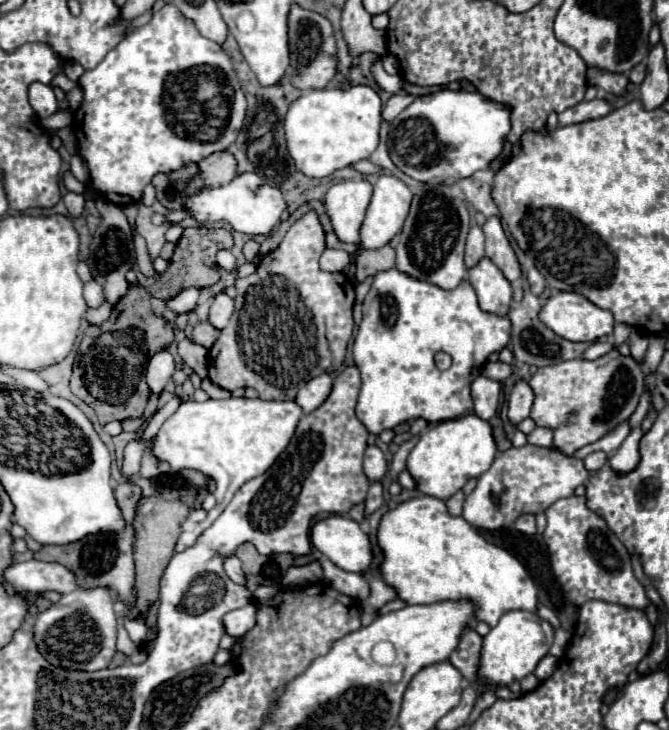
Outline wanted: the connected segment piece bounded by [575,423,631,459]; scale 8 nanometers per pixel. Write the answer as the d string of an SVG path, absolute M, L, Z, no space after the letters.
M623 423L623 425L619 425L617 429L613 429L609 435L605 435L603 439L599 439L597 443L579 449L579 451L575 453L575 457L585 459L585 457L587 457L589 453L593 453L593 451L605 451L607 455L611 455L611 453L615 453L615 451L621 447L621 443L625 441L625 437L627 437L629 433L631 433L631 425L629 425L629 423Z

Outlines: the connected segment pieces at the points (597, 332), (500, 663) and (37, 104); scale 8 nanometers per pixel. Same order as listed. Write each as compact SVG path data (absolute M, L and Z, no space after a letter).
M555 291L545 307L539 313L541 321L553 329L559 337L565 337L567 341L597 341L599 337L613 333L613 313L593 305L589 299L581 297L579 293L567 293L567 291Z
M509 611L505 613L499 623L483 637L483 649L477 667L475 685L481 687L483 683L493 687L507 687L513 681L521 681L525 675L533 673L541 657L547 655L549 647L553 645L553 627L539 619L537 613L525 611Z
M33 83L29 87L29 103L41 119L59 111L59 103L55 101L53 89L49 85L43 85L43 83Z

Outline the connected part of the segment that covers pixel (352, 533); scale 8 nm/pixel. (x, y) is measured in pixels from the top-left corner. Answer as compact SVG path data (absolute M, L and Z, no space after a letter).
M329 515L317 521L311 529L311 541L343 571L363 575L371 567L371 541L359 523L345 515Z

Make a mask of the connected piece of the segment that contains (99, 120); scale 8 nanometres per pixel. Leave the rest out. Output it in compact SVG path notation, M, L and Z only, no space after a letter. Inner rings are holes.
M171 3L157 11L147 25L131 31L95 69L85 71L79 85L83 89L83 103L73 119L79 155L89 167L93 187L105 195L107 201L121 207L137 203L153 175L169 173L187 163L199 163L203 157L215 151L227 151L237 139L247 113L247 99L239 87L231 59L225 55L221 45L203 37L195 29L193 21L183 17L181 11ZM195 77L199 77L201 83L205 81L207 87L215 87L213 95L201 95L203 99L199 101L195 95L195 85L199 79Z

